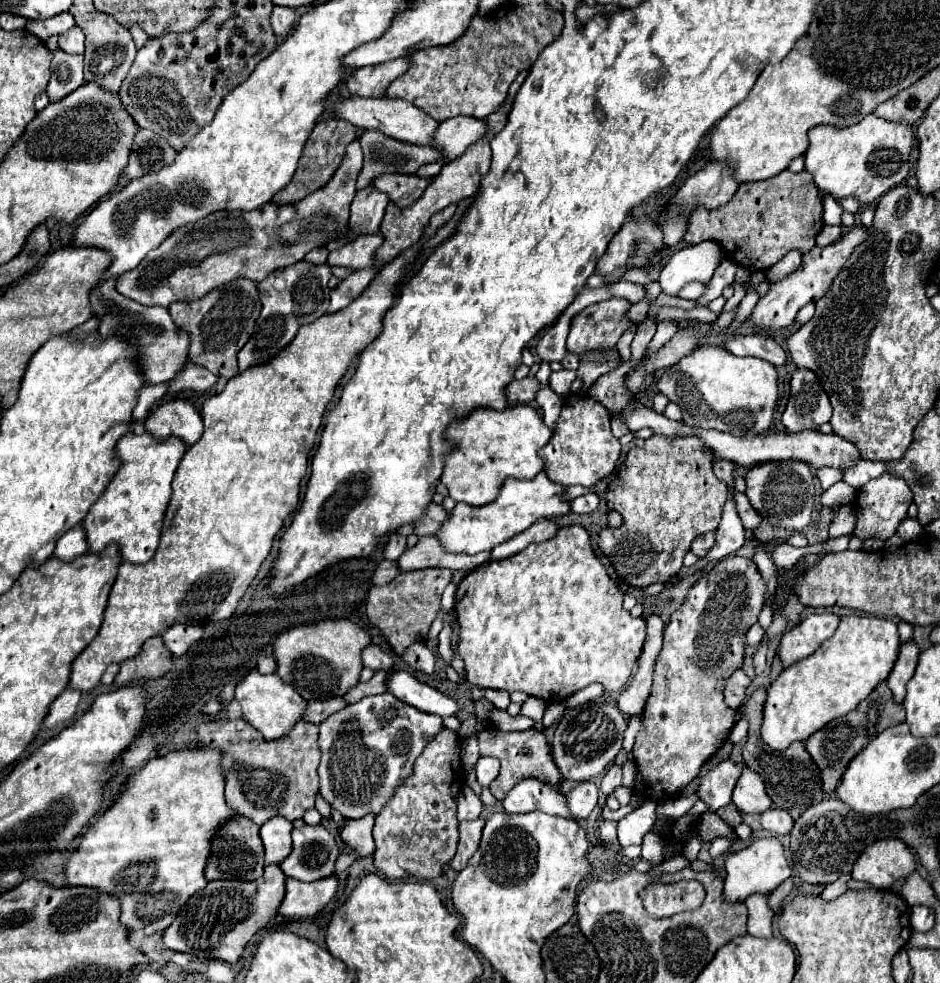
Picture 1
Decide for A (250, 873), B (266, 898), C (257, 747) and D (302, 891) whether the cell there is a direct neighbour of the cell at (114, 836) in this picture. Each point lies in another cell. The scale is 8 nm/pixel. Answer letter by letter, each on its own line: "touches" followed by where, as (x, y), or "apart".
A: touches (209, 847)
B: touches (183, 905)
C: touches (222, 774)
D: apart

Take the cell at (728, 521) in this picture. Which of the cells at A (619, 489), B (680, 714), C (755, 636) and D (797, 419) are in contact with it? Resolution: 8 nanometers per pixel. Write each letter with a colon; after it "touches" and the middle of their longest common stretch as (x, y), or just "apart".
A: touches (722, 513)
B: touches (719, 560)
C: apart
D: apart

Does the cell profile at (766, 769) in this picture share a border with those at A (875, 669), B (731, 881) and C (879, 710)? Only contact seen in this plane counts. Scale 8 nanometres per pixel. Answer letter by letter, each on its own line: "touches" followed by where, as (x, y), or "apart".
A: touches (760, 731)
B: apart
C: touches (817, 767)

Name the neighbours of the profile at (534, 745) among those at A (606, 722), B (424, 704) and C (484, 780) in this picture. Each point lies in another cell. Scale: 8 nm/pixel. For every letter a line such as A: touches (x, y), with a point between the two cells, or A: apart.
A: touches (554, 761)
B: apart
C: touches (500, 766)

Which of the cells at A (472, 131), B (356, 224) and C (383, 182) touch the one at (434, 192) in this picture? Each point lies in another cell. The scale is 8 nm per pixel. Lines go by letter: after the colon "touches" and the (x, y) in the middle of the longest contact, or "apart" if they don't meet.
A: touches (469, 145)
B: touches (383, 216)
C: touches (414, 201)

